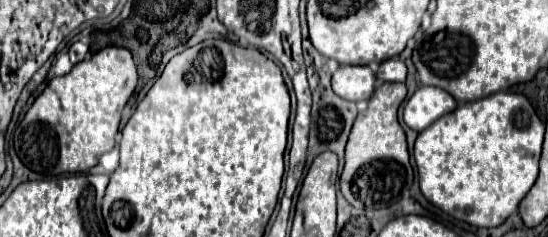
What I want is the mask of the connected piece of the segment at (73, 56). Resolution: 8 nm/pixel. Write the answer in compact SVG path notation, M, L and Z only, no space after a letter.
M82 42L72 44L68 50L68 55L73 65L83 61L88 53L88 45Z

